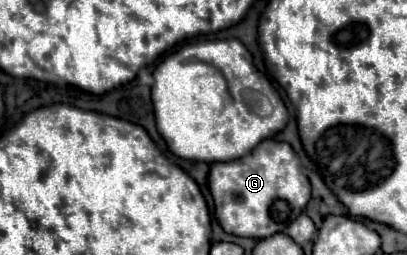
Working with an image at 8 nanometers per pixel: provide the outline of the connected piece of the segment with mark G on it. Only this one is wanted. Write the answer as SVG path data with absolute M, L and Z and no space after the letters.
M266 139L258 143L244 159L238 161L226 161L226 163L214 163L210 165L210 193L214 197L216 205L216 217L226 233L238 235L238 237L252 237L252 239L266 239L274 233L284 233L288 225L304 211L306 203L310 201L310 181L300 169L300 159L294 153L294 149L284 141Z

